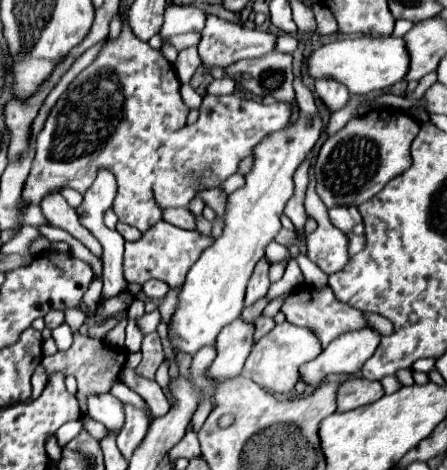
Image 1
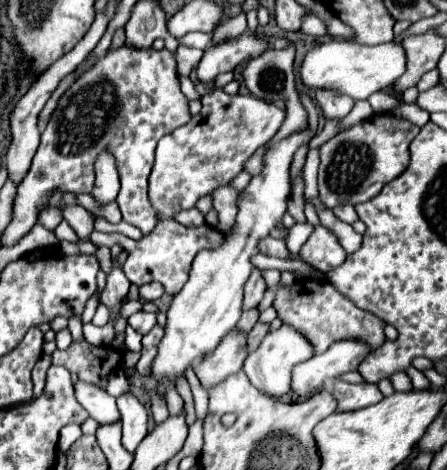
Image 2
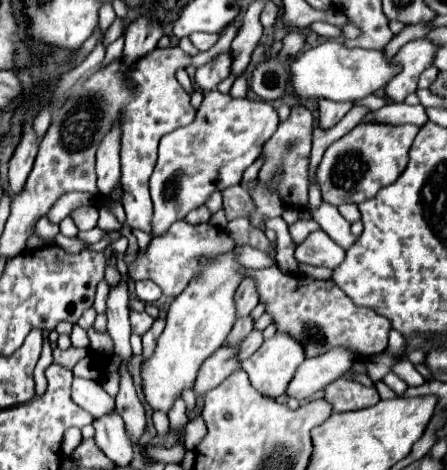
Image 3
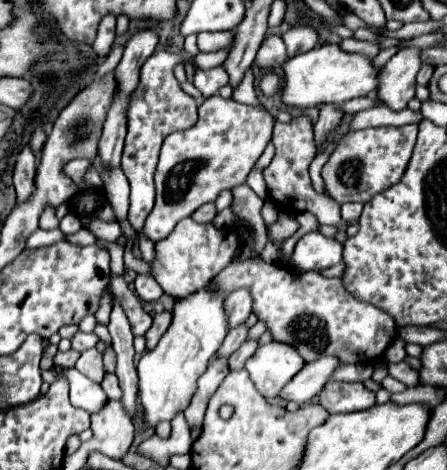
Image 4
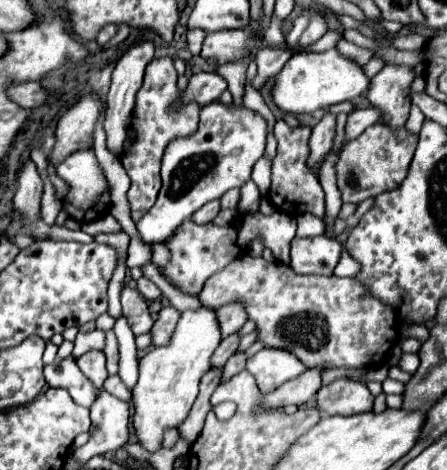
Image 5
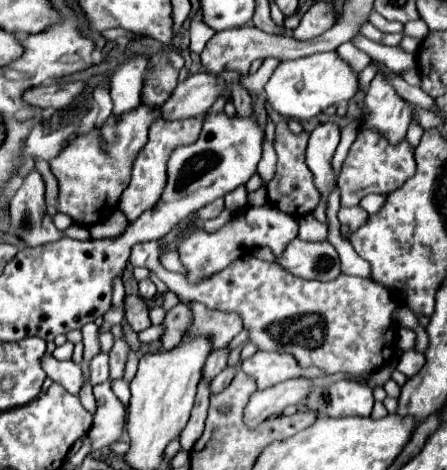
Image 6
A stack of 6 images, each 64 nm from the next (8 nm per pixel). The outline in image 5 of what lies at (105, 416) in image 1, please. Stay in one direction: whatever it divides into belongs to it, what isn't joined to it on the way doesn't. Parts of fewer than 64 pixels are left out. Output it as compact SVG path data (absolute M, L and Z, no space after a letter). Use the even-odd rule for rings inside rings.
M54 360L44 366L44 378L50 386L68 388L72 400L84 408L90 408L96 402L98 388L80 372L76 360Z

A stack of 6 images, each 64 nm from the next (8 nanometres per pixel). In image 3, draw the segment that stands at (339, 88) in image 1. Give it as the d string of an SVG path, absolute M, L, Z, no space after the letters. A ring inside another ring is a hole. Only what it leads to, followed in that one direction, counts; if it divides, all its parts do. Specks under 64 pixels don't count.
M318 100L318 110L320 110L320 128L332 128L342 120L344 114L352 108L352 102L332 102L332 100Z

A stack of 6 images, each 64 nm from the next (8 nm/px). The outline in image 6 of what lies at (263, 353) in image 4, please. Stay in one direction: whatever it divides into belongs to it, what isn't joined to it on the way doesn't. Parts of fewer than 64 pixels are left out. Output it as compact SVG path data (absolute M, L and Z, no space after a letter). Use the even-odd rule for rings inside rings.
M256 352L252 358L242 362L242 370L256 380L258 390L266 390L278 382L288 378L308 376L306 368L300 368L292 356L284 356L284 352Z

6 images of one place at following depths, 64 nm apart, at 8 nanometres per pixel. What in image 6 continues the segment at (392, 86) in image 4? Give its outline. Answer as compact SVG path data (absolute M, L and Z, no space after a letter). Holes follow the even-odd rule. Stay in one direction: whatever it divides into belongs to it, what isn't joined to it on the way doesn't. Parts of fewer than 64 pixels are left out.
M378 72L366 92L366 116L362 128L380 130L392 144L406 136L412 120L410 104L388 84L388 76Z

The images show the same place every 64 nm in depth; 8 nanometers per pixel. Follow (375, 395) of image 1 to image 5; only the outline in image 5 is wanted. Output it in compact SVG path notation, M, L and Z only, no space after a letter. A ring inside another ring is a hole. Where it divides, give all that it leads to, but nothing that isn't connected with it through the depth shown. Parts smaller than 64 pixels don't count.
M336 380L328 386L322 386L316 394L316 406L328 416L340 414L360 414L372 410L374 396L362 382L354 380Z

